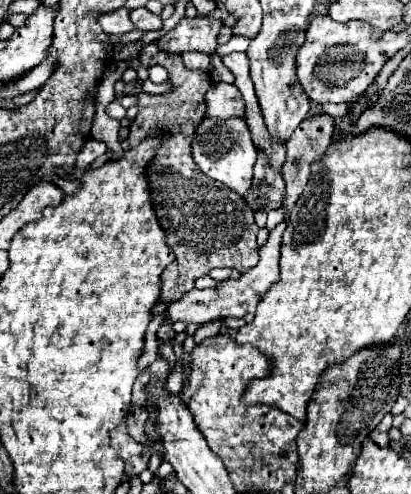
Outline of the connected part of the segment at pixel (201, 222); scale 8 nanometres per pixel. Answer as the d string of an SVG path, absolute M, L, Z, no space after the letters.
M154 43L146 45L140 51L138 63L144 65L144 67L152 67L152 65L166 67L168 73L170 73L170 83L174 85L174 89L178 89L178 93L182 93L182 99L156 97L154 107L148 105L148 101L152 101L152 97L146 97L146 105L142 105L144 101L140 101L140 113L132 121L130 135L128 135L130 137L130 147L140 145L148 137L158 137L160 139L160 147L158 147L154 159L146 167L146 181L148 181L148 187L150 187L150 199L152 199L158 223L166 233L166 243L172 249L172 253L176 255L176 261L170 263L164 269L162 279L160 279L160 301L168 307L170 303L180 299L184 293L188 293L194 287L194 281L198 277L208 275L210 269L214 269L214 267L230 267L230 269L238 269L238 271L252 269L258 263L258 245L256 245L258 225L254 223L254 211L248 207L248 203L244 203L244 197L236 195L234 191L230 191L222 183L216 183L214 179L208 179L196 167L196 163L194 163L194 159L190 155L190 143L192 143L194 129L206 115L204 95L206 95L208 87L212 85L210 75L206 71L188 71L182 65L180 55L168 55L168 53L160 51Z

